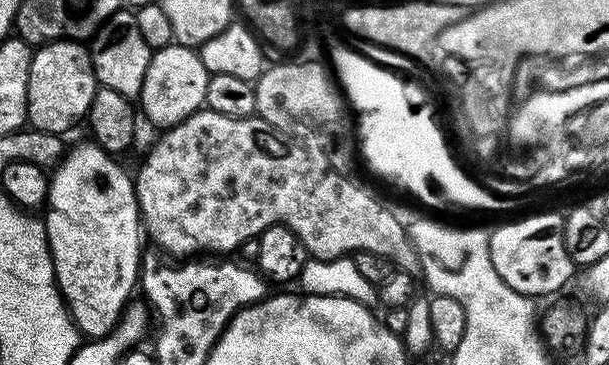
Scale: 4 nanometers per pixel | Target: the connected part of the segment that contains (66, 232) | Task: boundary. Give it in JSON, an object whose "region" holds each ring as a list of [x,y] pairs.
{"region":[[[94,141],[88,143],[79,143],[75,148],[68,150],[60,158],[59,162],[54,164],[53,170],[49,175],[47,185],[47,197],[45,202],[47,215],[45,214],[45,226],[47,228],[47,244],[51,250],[51,260],[55,266],[55,281],[59,285],[59,293],[63,296],[63,302],[67,304],[67,310],[71,312],[71,318],[74,319],[76,327],[88,340],[102,339],[107,335],[121,318],[121,312],[132,298],[131,290],[136,290],[137,284],[141,279],[141,266],[139,267],[139,235],[141,239],[141,216],[139,214],[139,202],[135,196],[135,181],[132,172],[126,171],[118,163],[116,156],[112,152],[105,150]]]}

